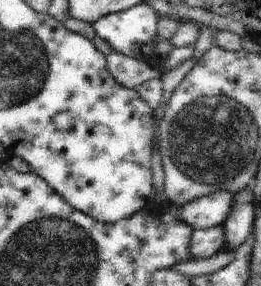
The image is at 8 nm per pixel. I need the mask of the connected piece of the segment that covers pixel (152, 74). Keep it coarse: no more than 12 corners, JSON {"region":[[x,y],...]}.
{"region":[[106,57],[108,70],[123,86],[135,90],[160,78],[162,66],[127,57]]}

